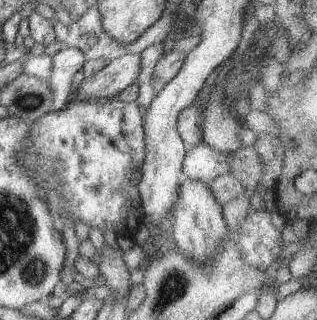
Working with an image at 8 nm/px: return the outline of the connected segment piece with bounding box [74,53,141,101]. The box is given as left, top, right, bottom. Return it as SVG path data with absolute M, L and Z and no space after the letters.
M128 53L119 57L94 77L84 79L74 99L112 99L138 80L141 72L141 56L138 53Z

